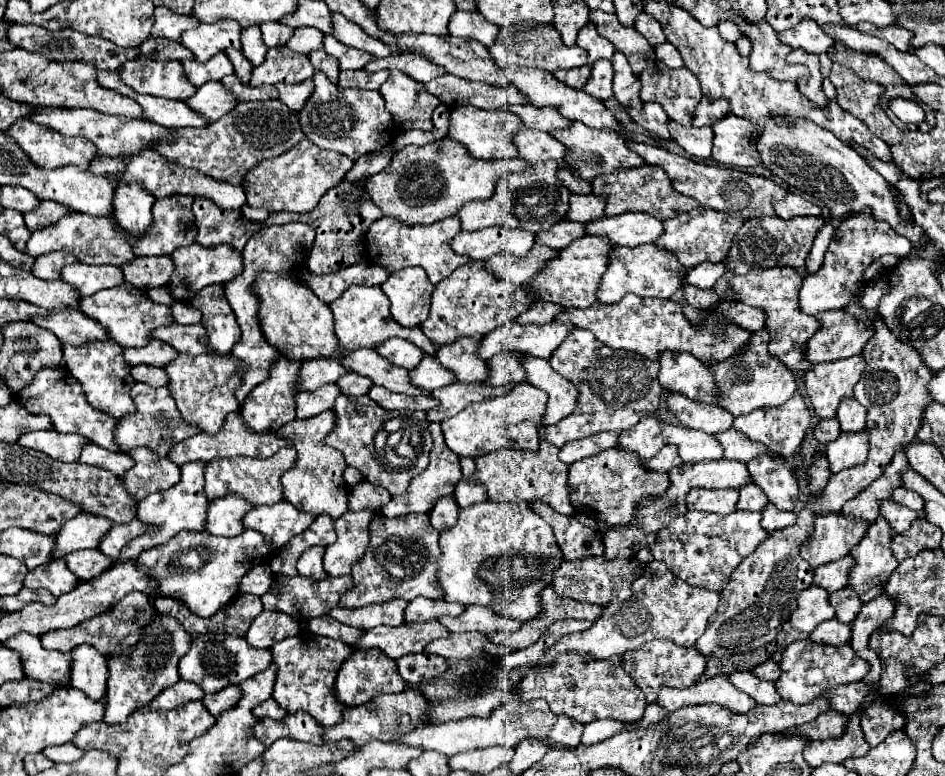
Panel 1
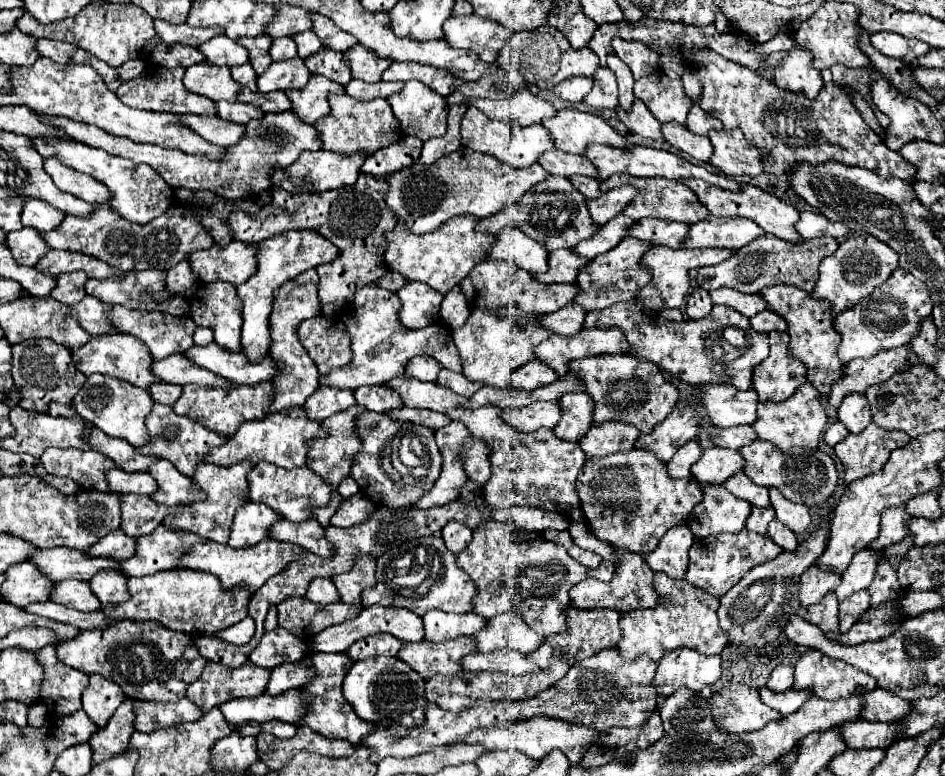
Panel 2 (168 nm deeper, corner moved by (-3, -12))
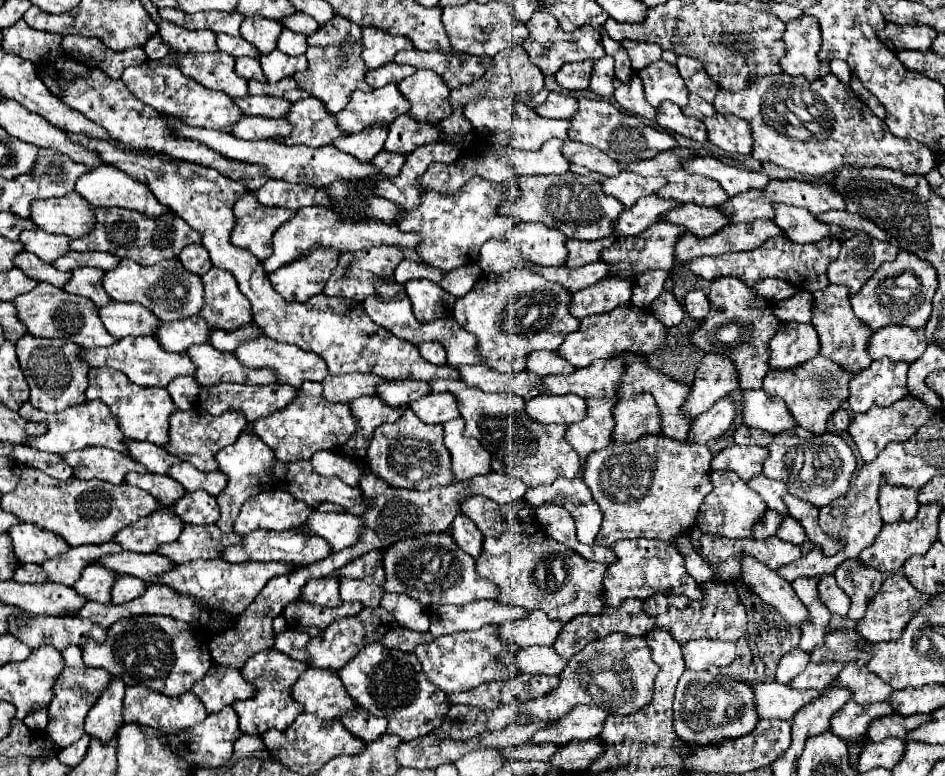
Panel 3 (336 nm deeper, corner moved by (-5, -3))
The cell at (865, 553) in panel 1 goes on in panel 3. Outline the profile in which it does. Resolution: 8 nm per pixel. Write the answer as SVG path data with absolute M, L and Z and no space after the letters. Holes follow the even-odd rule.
M882 484L880 488L880 514L886 524L894 522L908 522L918 512L918 500L916 490L912 488L892 488Z

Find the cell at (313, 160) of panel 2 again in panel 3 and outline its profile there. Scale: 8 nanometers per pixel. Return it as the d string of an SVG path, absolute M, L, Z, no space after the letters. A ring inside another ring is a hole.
M368 128L368 132L358 132L356 136L338 138L332 142L332 146L338 148L340 152L356 156L360 162L368 162L372 160L372 156L376 156L376 152L384 148L386 134L388 128Z

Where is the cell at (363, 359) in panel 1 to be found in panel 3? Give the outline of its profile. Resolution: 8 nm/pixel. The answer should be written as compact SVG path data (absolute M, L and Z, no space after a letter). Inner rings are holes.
M432 380L430 392L450 392L458 400L460 414L466 420L466 436L474 436L492 456L492 472L504 472L520 478L526 486L552 484L558 478L576 478L580 474L580 456L564 440L566 424L540 424L526 416L524 398L508 392L480 392L468 388L462 380Z

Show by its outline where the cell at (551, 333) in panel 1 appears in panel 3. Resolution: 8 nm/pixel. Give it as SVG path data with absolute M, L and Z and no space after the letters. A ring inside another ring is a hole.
M622 304L620 308L614 308L612 312L604 312L600 316L588 316L580 320L580 326L576 332L570 332L562 346L556 350L556 354L564 360L568 360L572 366L582 368L588 366L596 358L612 358L620 352L638 352L638 354L650 354L660 348L660 344L666 338L666 326L658 322L648 310L636 308L634 304Z

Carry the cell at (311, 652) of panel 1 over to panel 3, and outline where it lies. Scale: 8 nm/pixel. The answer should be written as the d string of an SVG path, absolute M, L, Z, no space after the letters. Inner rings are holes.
M356 708L354 714L344 714L338 718L354 736L358 736L364 742L372 742L376 740L380 734L386 732L386 724L388 720L384 718L376 718L368 712L364 712L362 708Z

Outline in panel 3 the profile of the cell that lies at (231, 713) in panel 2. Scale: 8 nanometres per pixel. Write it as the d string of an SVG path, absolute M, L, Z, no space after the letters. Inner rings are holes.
M308 668L292 686L292 698L306 714L316 714L322 720L334 720L352 714L356 704L342 688L336 672Z

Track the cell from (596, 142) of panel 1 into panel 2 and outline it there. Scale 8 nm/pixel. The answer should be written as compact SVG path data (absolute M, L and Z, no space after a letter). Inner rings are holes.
M590 145L586 151L586 157L590 157L590 161L598 167L600 171L600 181L604 181L606 177L614 175L614 173L628 173L628 175L636 175L636 177L664 177L668 181L684 181L684 179L702 179L708 181L712 185L718 185L722 189L730 189L730 191L738 191L742 187L742 183L720 175L720 173L712 173L702 165L694 165L684 157L678 157L670 151L662 151L662 149L650 149L650 147L638 147L634 145L632 149L614 149L608 145Z

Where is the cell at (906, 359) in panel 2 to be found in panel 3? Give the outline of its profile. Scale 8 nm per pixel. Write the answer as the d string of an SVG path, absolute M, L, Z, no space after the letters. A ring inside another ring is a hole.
M882 328L870 338L868 344L868 356L872 360L876 358L890 358L894 362L908 362L912 364L914 360L924 354L926 348L926 338L924 338L924 328L912 330L912 328Z

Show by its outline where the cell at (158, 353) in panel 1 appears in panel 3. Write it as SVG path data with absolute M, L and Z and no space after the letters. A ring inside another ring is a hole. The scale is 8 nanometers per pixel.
M194 344L186 350L190 360L196 364L194 380L198 384L220 384L220 382L240 382L240 384L272 384L272 372L260 372L254 368L244 368L236 364L232 352L220 352L210 344Z

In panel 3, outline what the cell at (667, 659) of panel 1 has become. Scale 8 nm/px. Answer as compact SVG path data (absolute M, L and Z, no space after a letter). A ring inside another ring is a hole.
M690 640L682 646L682 656L686 662L686 670L708 670L710 666L730 666L736 656L734 642L720 642L720 640Z

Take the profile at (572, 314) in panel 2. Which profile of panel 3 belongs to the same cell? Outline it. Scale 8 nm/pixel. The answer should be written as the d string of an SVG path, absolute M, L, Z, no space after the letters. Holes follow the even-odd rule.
M604 278L590 288L574 292L568 304L568 312L574 318L582 320L586 316L610 312L620 304L628 304L630 296L632 296L632 284L628 284L626 280Z

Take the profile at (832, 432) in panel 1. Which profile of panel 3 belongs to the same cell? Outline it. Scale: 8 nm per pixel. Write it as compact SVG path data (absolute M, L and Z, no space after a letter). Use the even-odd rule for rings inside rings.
M836 410L834 412L834 416L832 416L832 422L834 422L834 426L836 426L836 430L838 432L844 432L846 428L848 428L848 424L850 424L850 414L846 412L846 410Z

